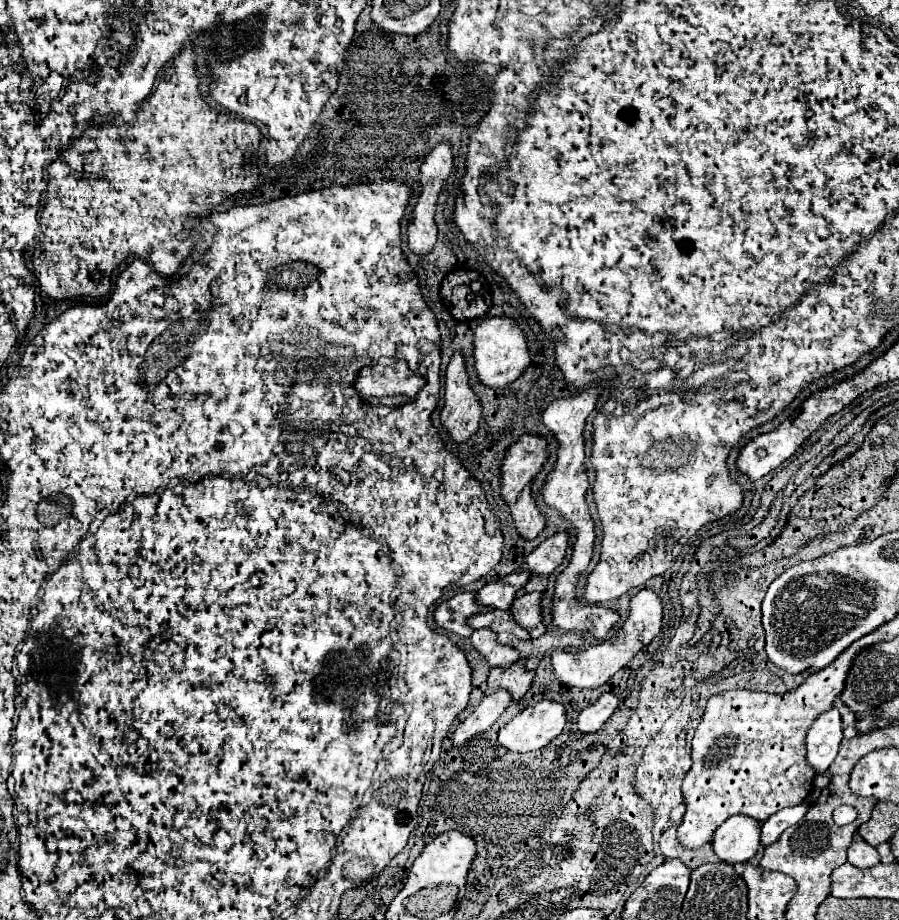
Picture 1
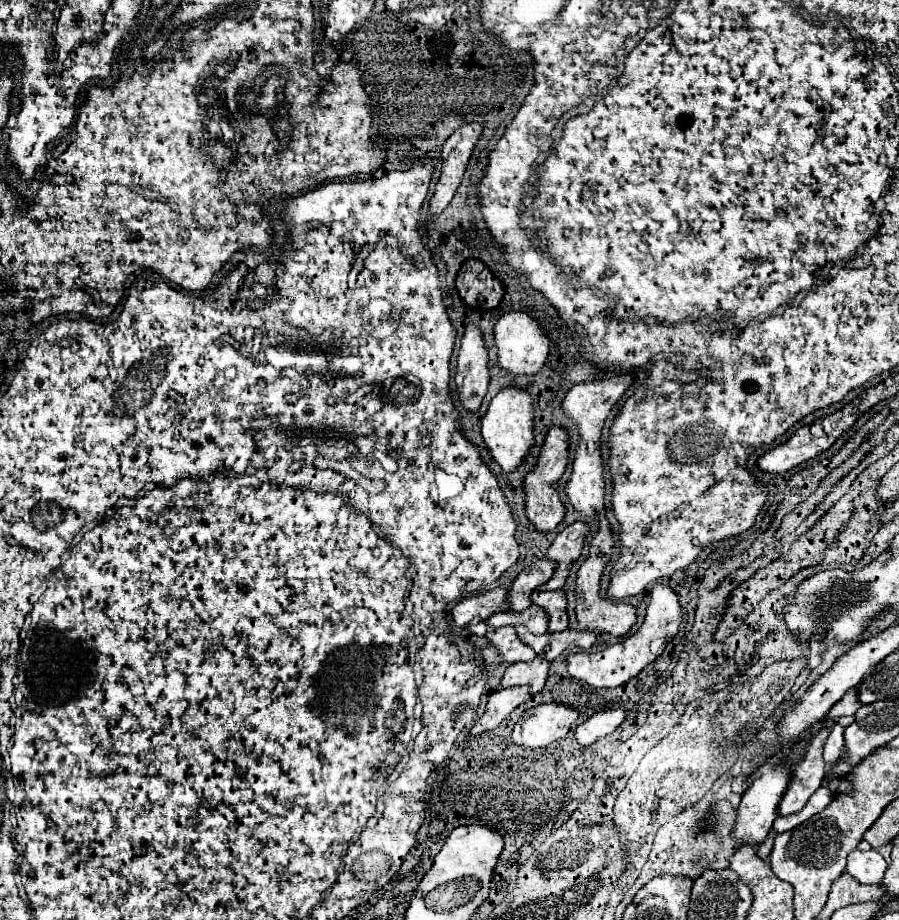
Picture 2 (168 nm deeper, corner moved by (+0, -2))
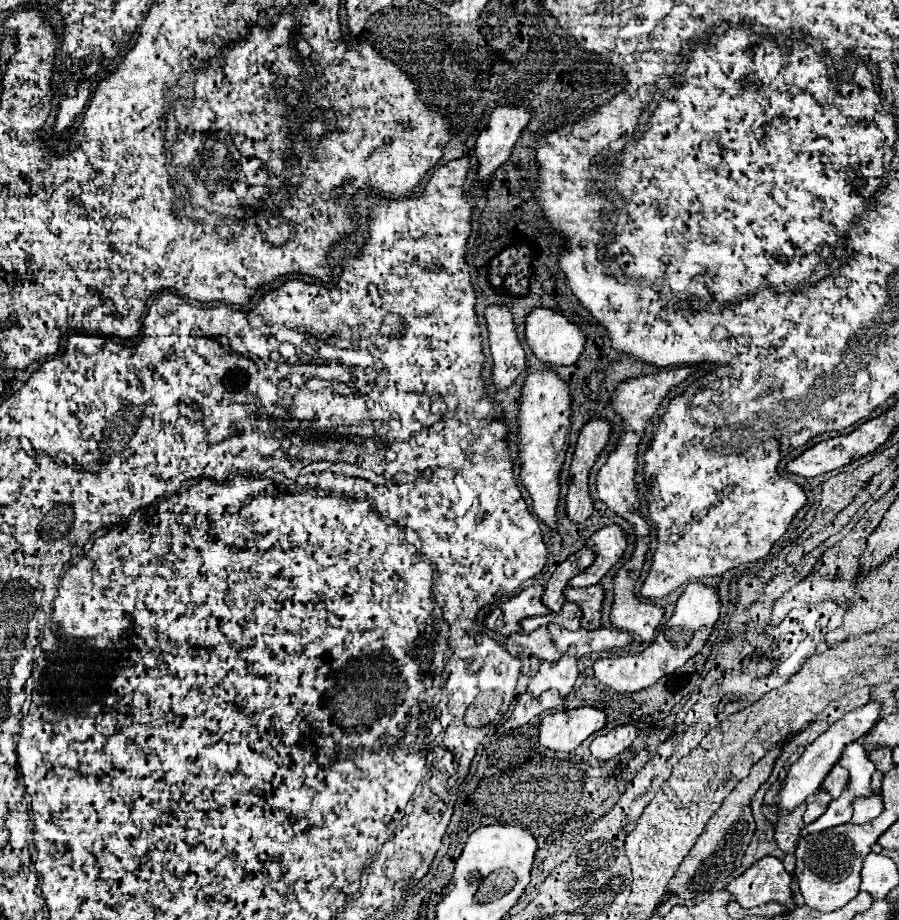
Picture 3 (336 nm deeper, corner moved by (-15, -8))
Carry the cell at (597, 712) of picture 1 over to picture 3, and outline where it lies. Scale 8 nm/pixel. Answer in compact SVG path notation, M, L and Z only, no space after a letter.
M630 724L616 726L608 734L596 736L590 744L590 752L596 760L610 760L610 758L622 754L634 742L636 734L638 734L638 730Z

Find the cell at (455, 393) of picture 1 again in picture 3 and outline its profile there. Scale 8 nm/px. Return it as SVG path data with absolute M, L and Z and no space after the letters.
M506 306L486 308L488 340L494 358L494 384L498 390L508 388L526 366L526 352L520 344L516 324Z

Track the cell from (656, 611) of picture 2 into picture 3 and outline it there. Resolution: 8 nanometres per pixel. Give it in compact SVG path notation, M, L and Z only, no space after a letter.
M688 584L680 600L676 602L674 616L660 628L656 640L632 658L600 658L594 662L594 674L600 682L608 684L616 692L638 692L652 686L658 678L676 672L690 658L694 658L706 644L720 614L720 596L706 584Z

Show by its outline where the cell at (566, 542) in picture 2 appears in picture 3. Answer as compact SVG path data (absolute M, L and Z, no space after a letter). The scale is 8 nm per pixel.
M616 524L604 526L602 530L594 532L590 536L588 544L592 544L596 548L596 560L590 568L586 568L576 578L572 578L570 586L598 584L606 576L606 572L622 558L624 550L626 550L626 542L628 542L626 532Z

